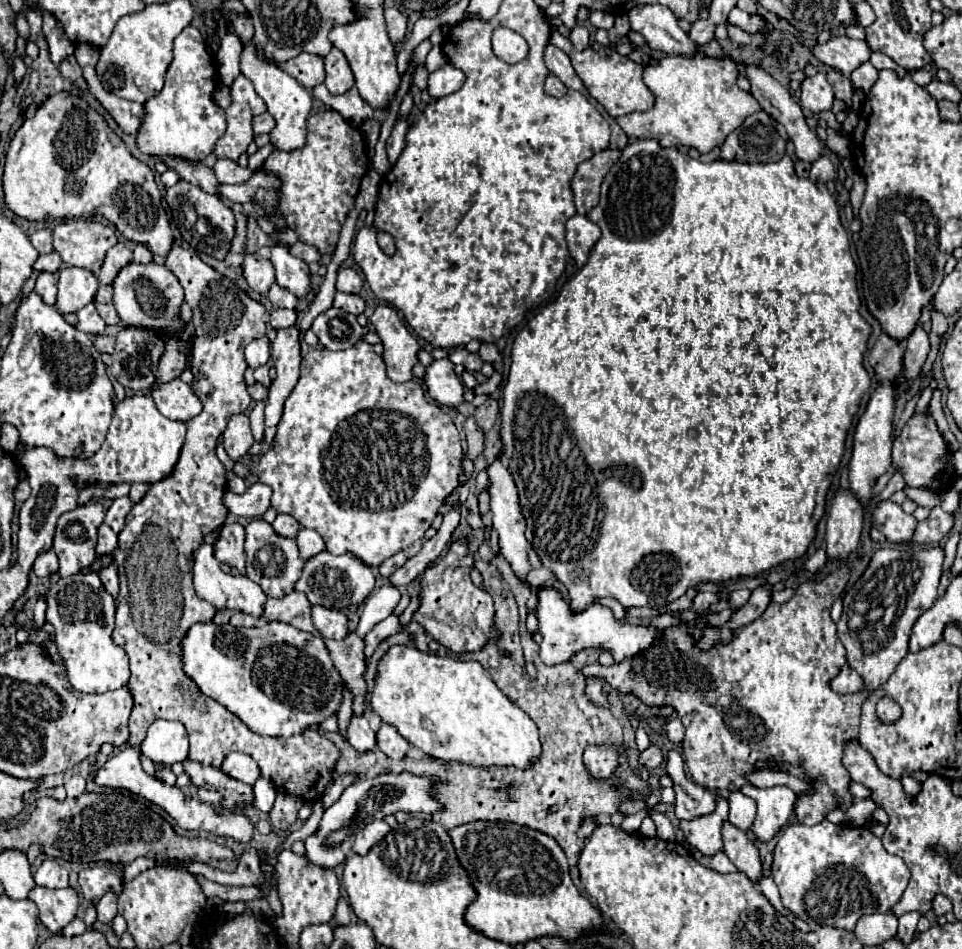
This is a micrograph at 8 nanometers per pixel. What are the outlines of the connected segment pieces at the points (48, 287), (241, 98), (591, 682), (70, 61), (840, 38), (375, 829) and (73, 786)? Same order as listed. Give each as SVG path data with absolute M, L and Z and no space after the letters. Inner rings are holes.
M39 273L35 281L35 291L41 295L41 299L47 305L55 305L57 297L57 277L53 273Z
M245 75L235 77L231 83L231 105L225 109L227 131L221 139L217 139L213 147L217 159L231 159L237 163L239 155L245 153L253 141L253 117L265 111L267 107L257 95L253 83Z
M589 677L589 679L587 679L587 697L589 697L593 703L603 703L605 707L609 707L607 695L605 695L603 689L601 689L601 679L597 679L597 677Z
M75 55L65 57L65 59L61 61L61 65L59 65L59 71L61 71L63 77L67 77L67 79L73 81L73 83L77 83L81 89L87 89L87 83L85 83L85 79L83 79L83 75L81 75L81 67L79 67Z
M837 35L831 37L827 43L813 45L811 53L821 63L839 69L843 75L851 75L861 63L869 61L871 49L865 47L865 41L855 41L847 35Z
M383 819L371 821L369 825L365 825L365 827L357 833L355 843L353 843L353 853L365 855L365 853L367 853L375 843L379 843L389 831L391 831L391 827L389 827Z
M73 775L71 779L65 781L65 789L67 797L79 797L85 793L85 779L81 775Z

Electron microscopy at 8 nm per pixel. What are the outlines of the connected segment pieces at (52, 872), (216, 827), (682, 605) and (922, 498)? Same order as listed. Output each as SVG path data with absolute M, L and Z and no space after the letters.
M47 859L39 865L37 873L33 875L35 877L35 883L39 887L45 887L45 889L63 889L69 885L69 873L57 865L53 859Z
M125 747L123 751L119 751L117 755L109 757L103 767L99 767L97 775L95 775L95 783L97 785L103 785L103 787L115 787L115 789L127 789L155 805L159 805L161 809L165 809L181 829L185 831L207 831L207 833L213 833L217 837L231 837L239 843L249 843L253 839L253 831L255 831L255 825L253 821L243 815L241 811L215 811L213 805L209 803L203 803L199 801L197 797L187 797L177 785L167 785L163 783L161 779L157 777L151 777L143 771L141 763L139 763L139 751L135 747Z
M683 595L675 603L669 603L665 607L657 607L657 609L659 609L659 613L665 613L665 611L685 611L685 609L691 609L691 605L693 605L693 599Z
M905 487L903 491L905 491L907 497L909 497L911 501L915 501L917 505L923 505L923 507L929 507L929 509L933 509L935 505L939 505L939 495L933 493L933 491L913 489L913 487Z

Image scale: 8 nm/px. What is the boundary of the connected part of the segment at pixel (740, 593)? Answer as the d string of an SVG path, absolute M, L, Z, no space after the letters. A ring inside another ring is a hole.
M737 589L729 595L729 607L739 609L749 601L749 597L751 597L751 589Z

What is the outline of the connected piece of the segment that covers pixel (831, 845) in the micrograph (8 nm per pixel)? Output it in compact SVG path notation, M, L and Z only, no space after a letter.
M827 819L813 827L807 827L803 823L789 825L777 841L773 857L771 875L775 879L775 885L779 887L783 905L799 919L807 921L811 927L833 925L851 931L855 929L855 923L861 915L891 911L909 883L909 869L903 859L887 853L881 845L881 839L877 839L867 827L853 827L847 823L833 825Z

